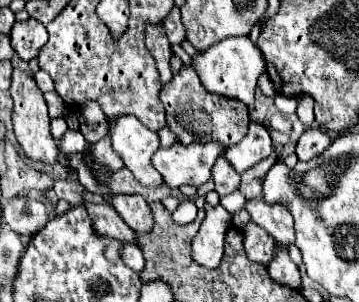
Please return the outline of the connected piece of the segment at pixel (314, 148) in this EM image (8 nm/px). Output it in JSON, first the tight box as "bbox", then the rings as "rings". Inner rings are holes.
{"bbox":[296,129,330,161],"rings":[[[306,129],[296,145],[296,155],[300,161],[310,161],[320,155],[330,145],[330,137],[322,129]]]}

